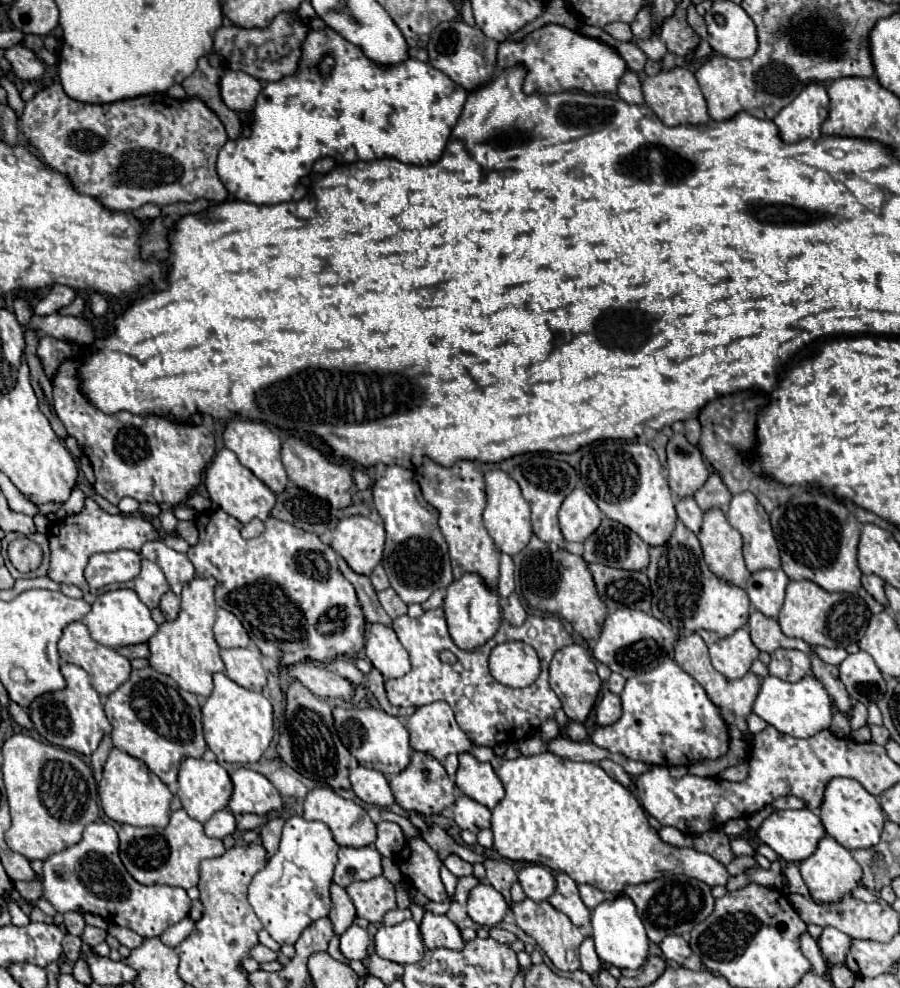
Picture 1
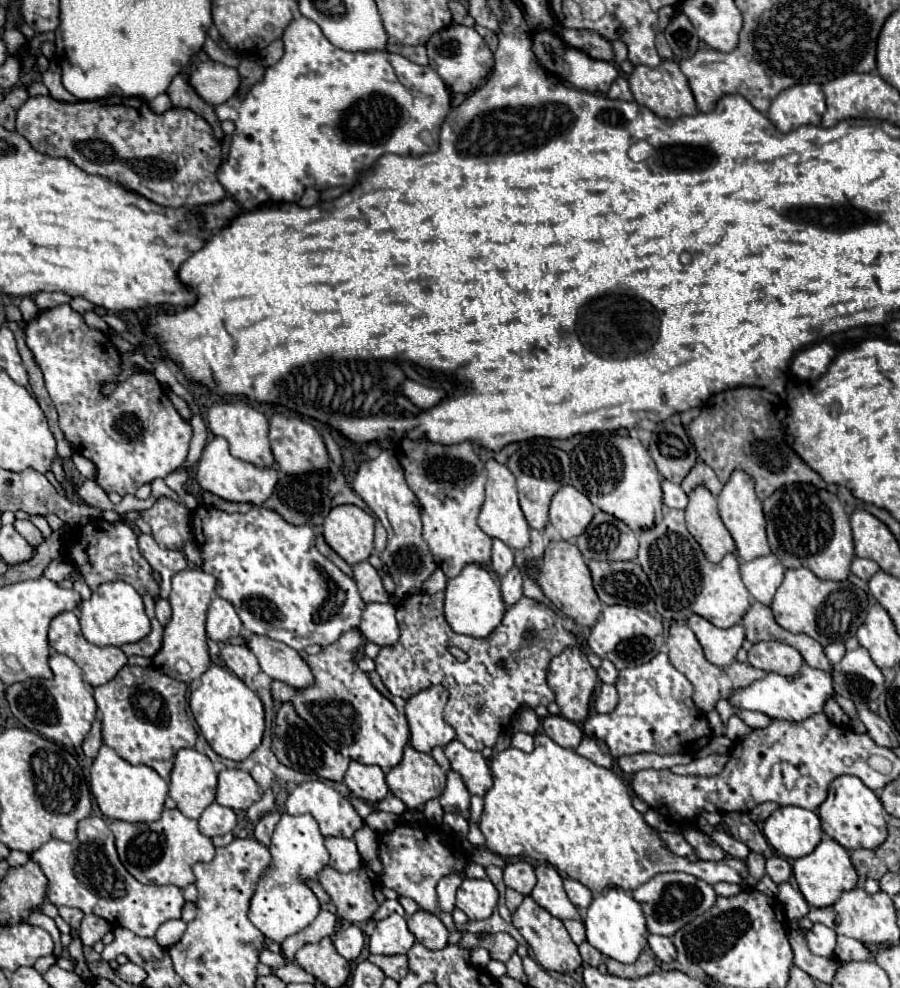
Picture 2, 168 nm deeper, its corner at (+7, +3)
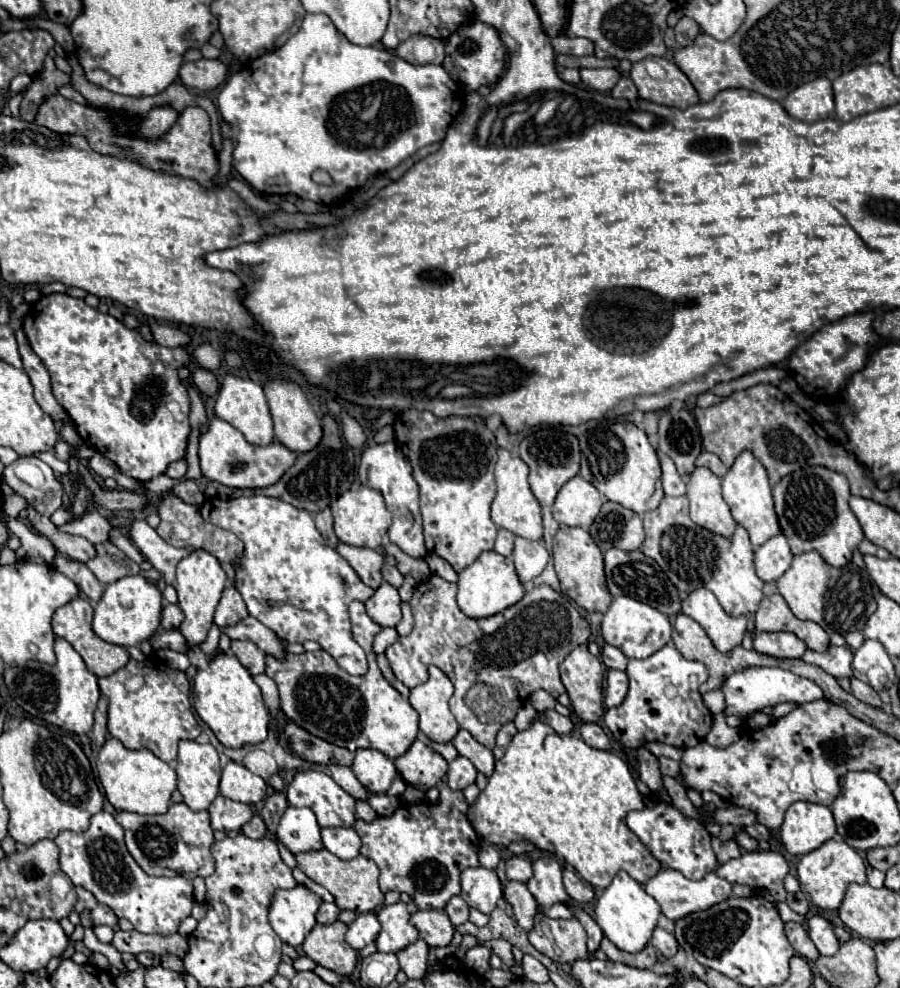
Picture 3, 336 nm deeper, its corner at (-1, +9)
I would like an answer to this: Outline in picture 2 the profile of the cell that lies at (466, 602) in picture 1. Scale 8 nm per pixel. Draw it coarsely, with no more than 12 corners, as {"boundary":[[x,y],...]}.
{"boundary":[[479,563],[449,579],[445,619],[487,637],[505,615],[501,585]]}

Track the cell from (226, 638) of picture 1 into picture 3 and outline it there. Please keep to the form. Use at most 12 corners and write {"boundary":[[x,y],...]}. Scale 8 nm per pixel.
{"boundary":[[227,587],[215,611],[223,631],[247,617],[247,605],[235,587]]}

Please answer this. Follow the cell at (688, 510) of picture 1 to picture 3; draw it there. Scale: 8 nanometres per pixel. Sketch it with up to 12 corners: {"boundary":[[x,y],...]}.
{"boundary":[[659,453],[665,495],[687,493],[687,485],[675,471],[675,463]]}

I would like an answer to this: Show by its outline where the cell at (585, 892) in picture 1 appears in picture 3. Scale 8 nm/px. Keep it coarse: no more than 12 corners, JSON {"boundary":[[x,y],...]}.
{"boundary":[[563,871],[563,885],[577,903],[595,899],[593,887],[575,871]]}

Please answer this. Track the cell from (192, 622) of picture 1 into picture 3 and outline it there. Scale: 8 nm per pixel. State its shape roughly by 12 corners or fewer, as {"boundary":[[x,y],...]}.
{"boundary":[[207,551],[179,561],[175,589],[187,647],[207,639],[227,585]]}

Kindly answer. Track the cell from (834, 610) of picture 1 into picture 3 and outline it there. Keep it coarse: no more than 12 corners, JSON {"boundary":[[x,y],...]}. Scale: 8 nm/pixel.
{"boundary":[[795,555],[777,581],[797,619],[861,631],[879,589],[865,569]]}

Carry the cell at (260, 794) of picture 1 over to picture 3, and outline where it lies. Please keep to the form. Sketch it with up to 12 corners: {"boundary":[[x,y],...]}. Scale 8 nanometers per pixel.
{"boundary":[[227,763],[219,791],[239,803],[259,803],[267,783],[241,763]]}

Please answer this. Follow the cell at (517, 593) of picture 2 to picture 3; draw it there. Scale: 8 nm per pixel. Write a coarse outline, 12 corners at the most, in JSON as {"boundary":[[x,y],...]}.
{"boundary":[[515,539],[513,563],[521,583],[533,581],[549,553],[539,541]]}

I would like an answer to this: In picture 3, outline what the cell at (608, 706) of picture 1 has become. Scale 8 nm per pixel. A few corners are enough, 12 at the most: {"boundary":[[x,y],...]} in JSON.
{"boundary":[[607,673],[605,705],[617,707],[627,695],[627,675]]}

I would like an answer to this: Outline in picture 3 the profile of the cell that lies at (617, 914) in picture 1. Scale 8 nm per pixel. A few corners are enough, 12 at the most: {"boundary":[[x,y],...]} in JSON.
{"boundary":[[619,871],[595,921],[621,951],[639,953],[659,903]]}

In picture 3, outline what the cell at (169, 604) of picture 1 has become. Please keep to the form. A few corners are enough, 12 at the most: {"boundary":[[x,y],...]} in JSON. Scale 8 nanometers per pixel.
{"boundary":[[179,605],[163,607],[161,627],[177,629],[183,621]]}

